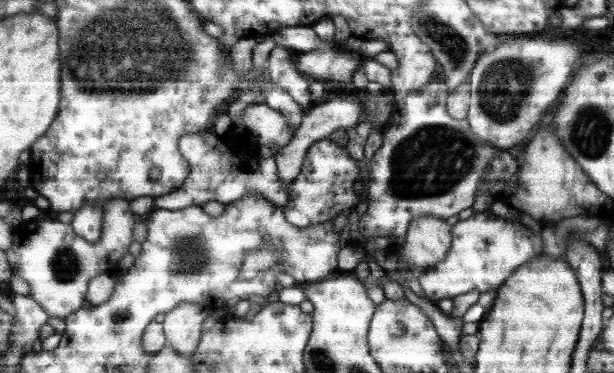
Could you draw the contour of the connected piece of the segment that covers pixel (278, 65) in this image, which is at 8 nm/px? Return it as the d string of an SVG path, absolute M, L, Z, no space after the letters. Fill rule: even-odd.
M276 45L269 55L268 77L274 84L278 84L278 87L288 91L295 102L307 112L312 101L310 89L308 88L309 78L304 77L294 69L294 63L291 63L292 56L294 56L294 53L288 48Z

